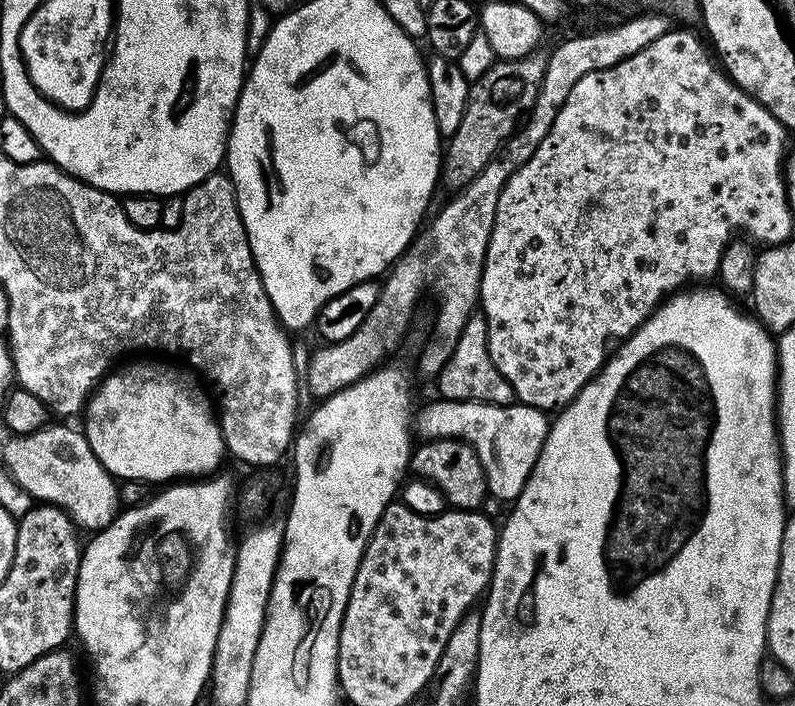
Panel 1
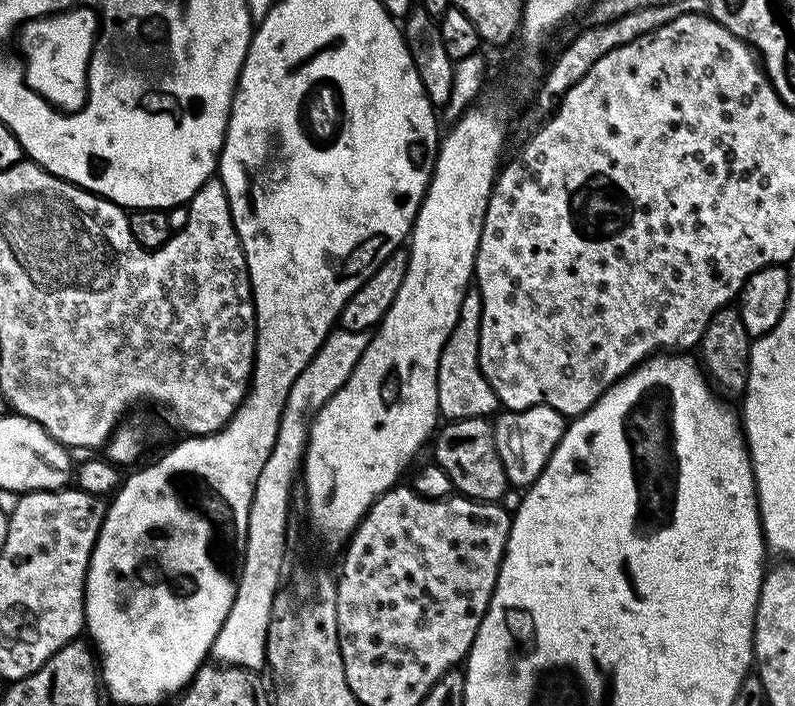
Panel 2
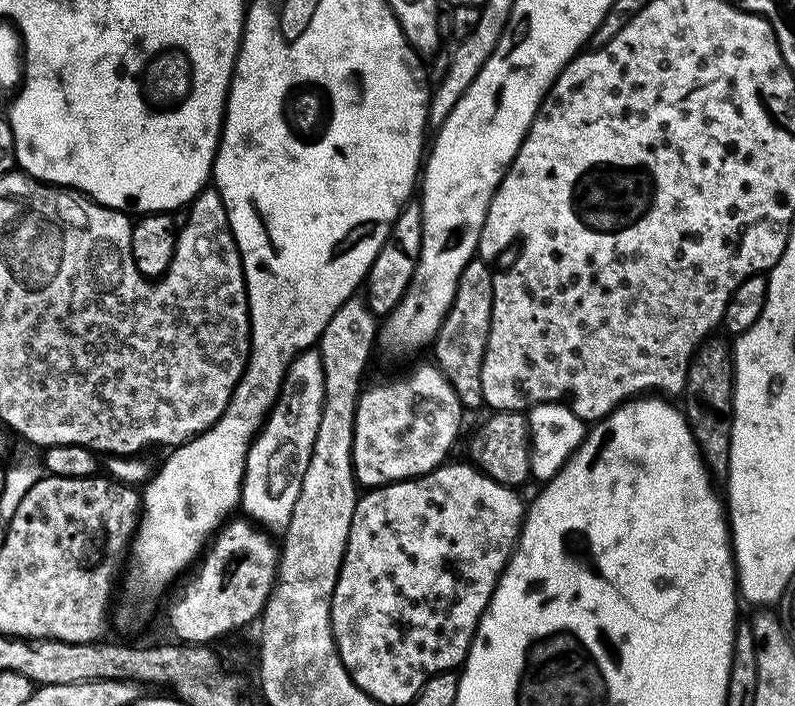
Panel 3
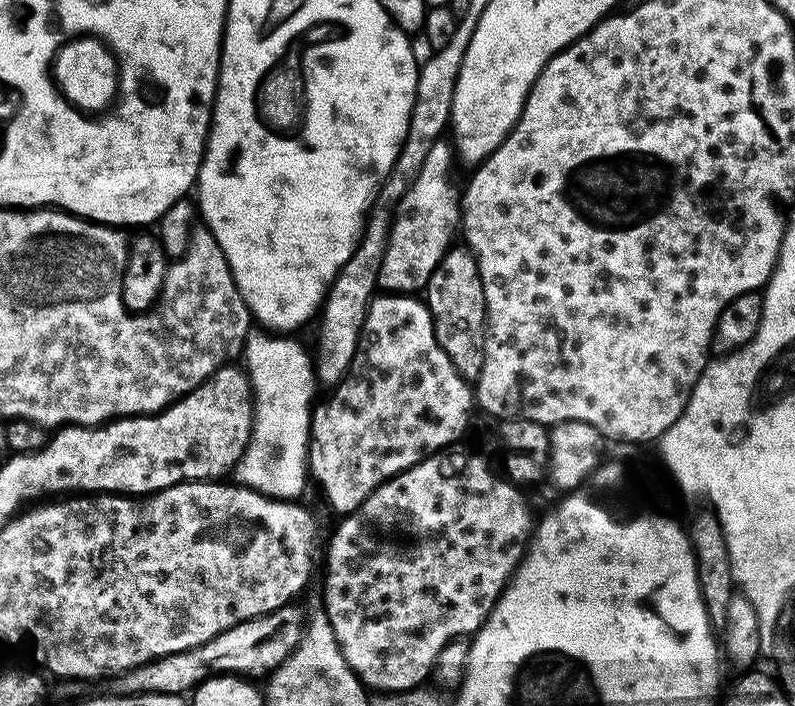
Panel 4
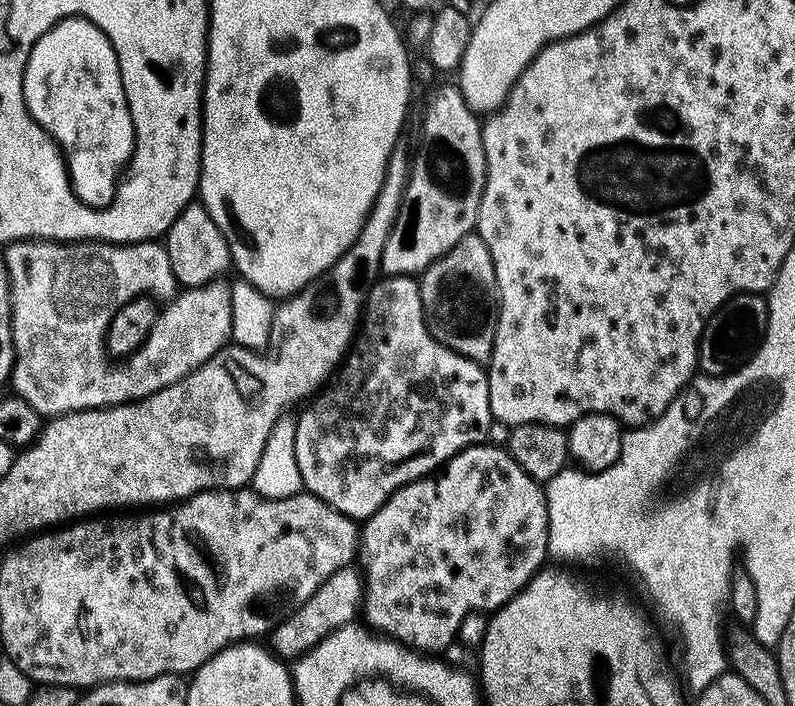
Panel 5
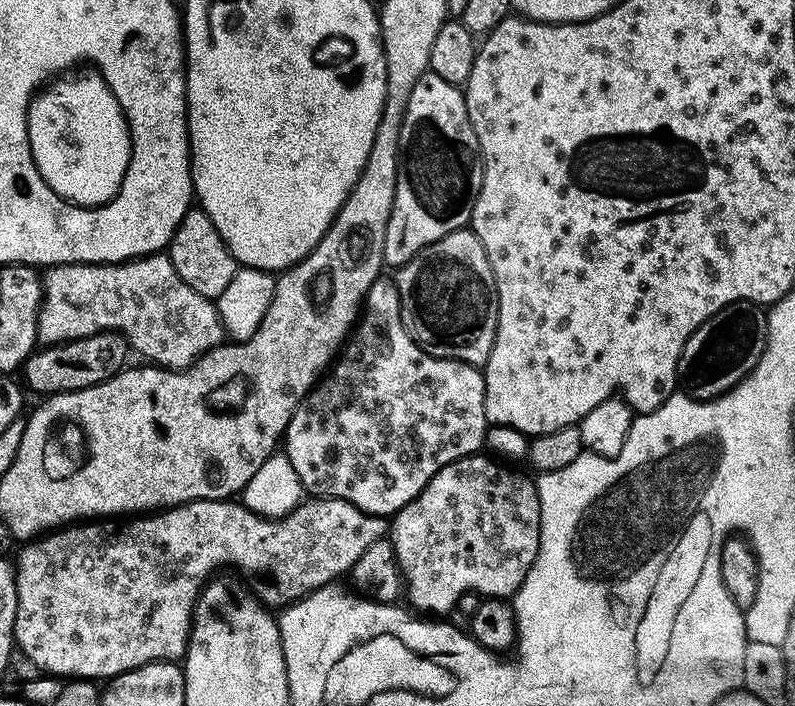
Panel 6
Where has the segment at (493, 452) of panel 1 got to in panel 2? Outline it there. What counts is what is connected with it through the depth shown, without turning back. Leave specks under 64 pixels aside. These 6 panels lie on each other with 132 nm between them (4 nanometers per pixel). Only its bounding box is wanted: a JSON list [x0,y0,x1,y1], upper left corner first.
[494,404,566,490]

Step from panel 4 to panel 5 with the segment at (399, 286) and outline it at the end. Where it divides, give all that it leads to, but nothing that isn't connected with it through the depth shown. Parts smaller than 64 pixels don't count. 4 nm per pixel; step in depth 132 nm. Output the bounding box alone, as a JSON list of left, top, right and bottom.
[380,87,488,277]

